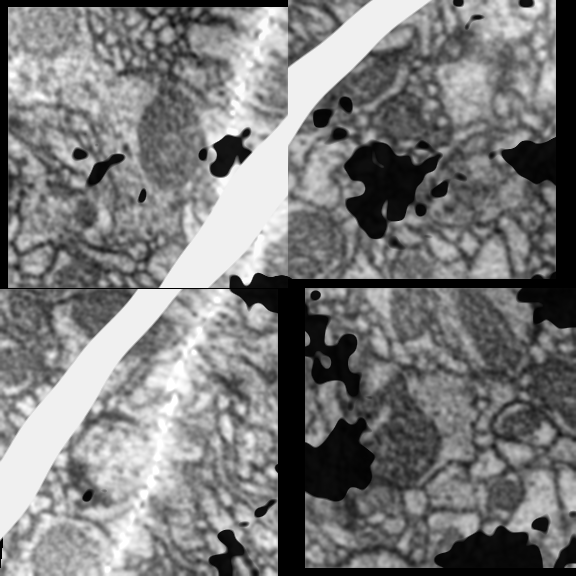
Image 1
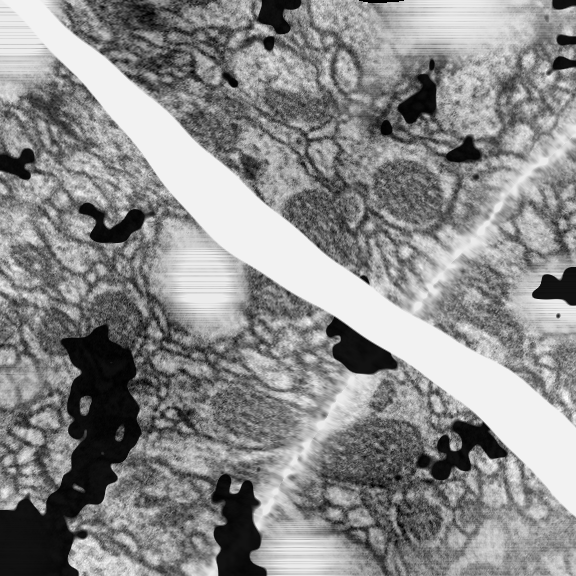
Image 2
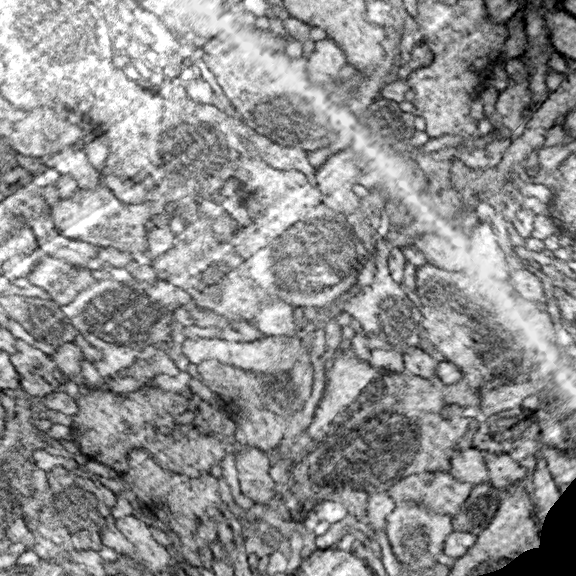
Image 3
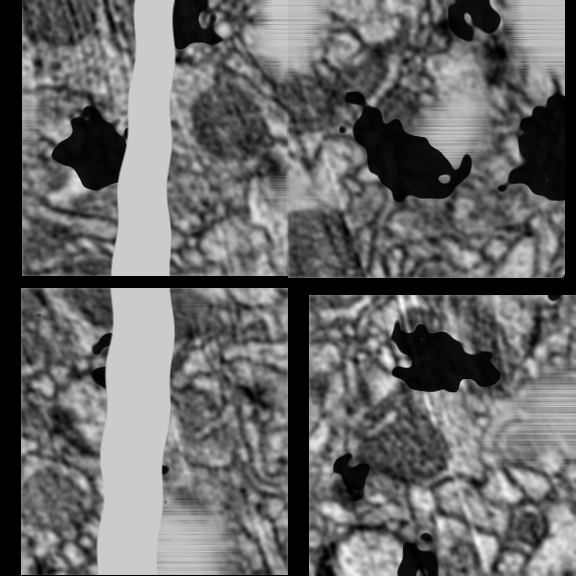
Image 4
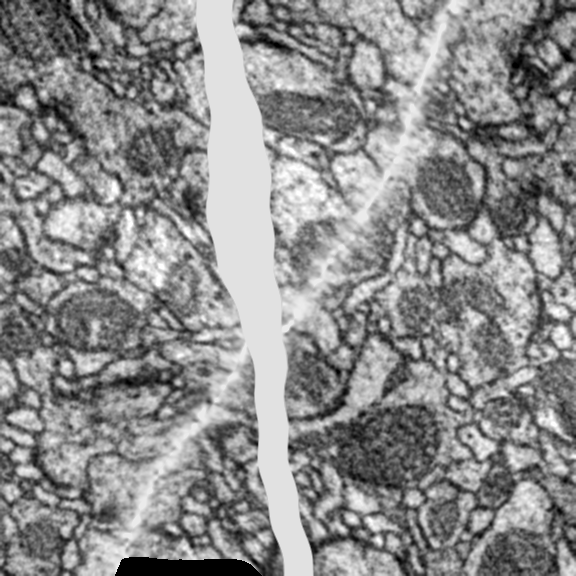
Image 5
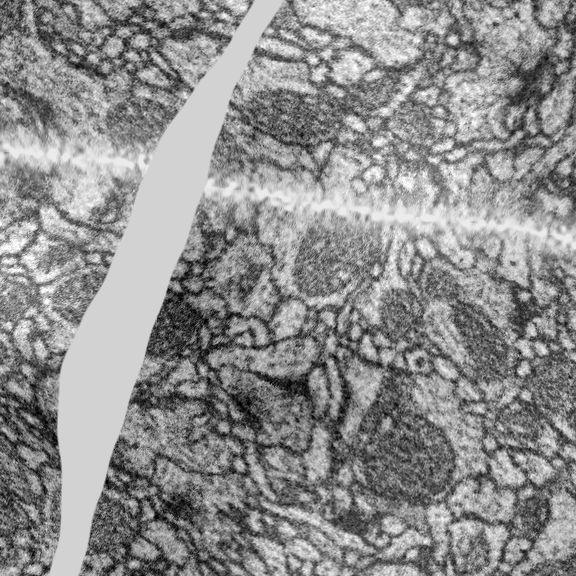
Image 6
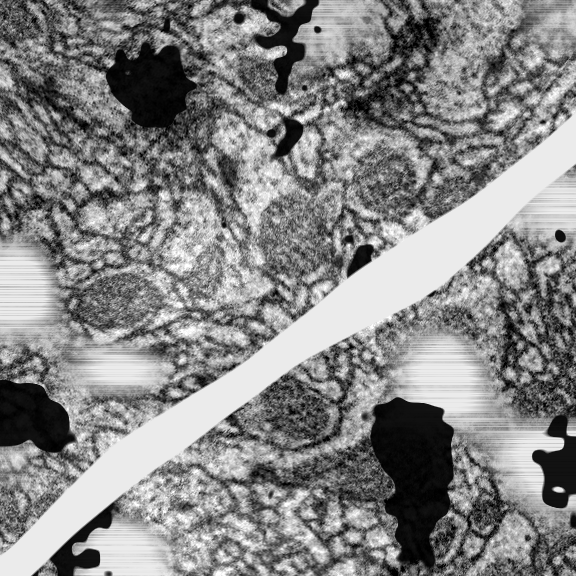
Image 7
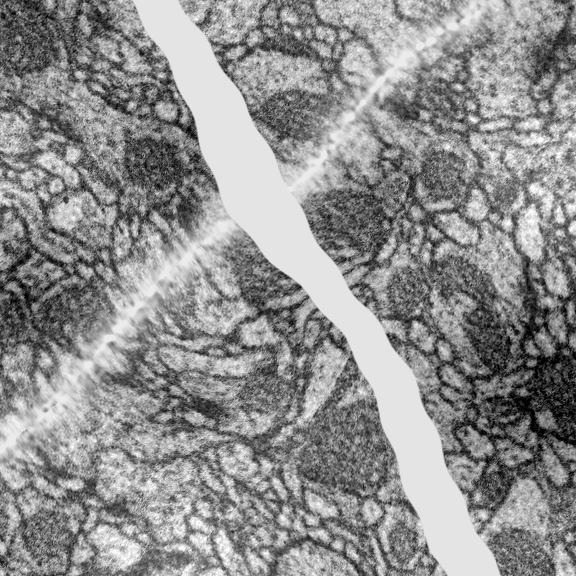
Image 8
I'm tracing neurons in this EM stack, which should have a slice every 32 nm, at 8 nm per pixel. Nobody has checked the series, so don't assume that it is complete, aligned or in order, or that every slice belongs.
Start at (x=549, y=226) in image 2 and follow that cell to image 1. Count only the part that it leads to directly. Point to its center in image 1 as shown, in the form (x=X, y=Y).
(x=490, y=271)

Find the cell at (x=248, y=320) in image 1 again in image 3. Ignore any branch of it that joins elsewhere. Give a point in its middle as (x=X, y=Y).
(x=273, y=319)

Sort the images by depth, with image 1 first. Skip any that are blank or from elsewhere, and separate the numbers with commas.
1, 4, 6, 3, 8, 5, 7, 2

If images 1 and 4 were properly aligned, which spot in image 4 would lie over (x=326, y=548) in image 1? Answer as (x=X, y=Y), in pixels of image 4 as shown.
(x=324, y=528)

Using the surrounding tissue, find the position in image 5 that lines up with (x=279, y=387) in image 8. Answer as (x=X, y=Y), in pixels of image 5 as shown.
(x=319, y=373)

